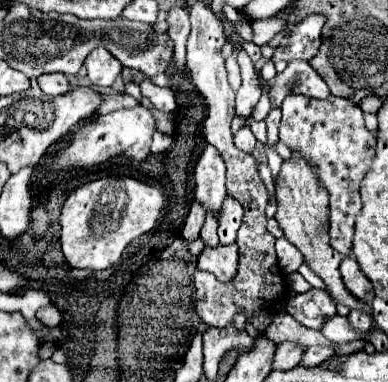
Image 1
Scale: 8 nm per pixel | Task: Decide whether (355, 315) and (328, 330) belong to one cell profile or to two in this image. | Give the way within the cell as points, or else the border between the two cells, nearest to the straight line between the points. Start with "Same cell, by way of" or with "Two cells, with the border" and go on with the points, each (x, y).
Two cells, with the border (347, 316), (348, 320), (350, 321), (350, 324), (359, 333), (365, 334), (368, 330), (371, 330), (373, 328)

